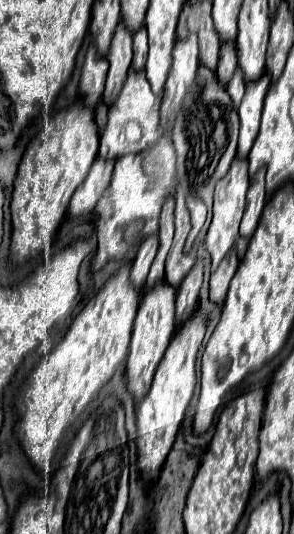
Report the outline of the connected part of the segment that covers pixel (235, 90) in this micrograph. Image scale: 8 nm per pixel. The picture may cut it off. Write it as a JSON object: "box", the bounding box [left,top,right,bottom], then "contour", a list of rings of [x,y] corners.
{"box":[227,68,245,108],"contour":[[[237,68],[237,72],[235,72],[235,76],[233,76],[233,80],[227,84],[227,92],[229,92],[231,100],[233,100],[233,106],[239,108],[241,98],[243,98],[243,94],[245,94],[245,80],[243,80],[243,74],[241,74],[239,68]]]}

